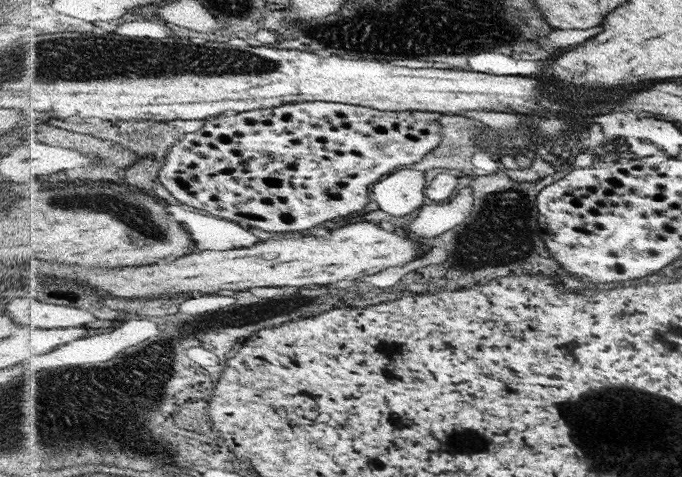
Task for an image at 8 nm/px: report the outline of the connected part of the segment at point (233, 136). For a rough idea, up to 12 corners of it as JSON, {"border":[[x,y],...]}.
{"border":[[312,101],[210,118],[161,179],[253,230],[356,214],[442,140]]}

